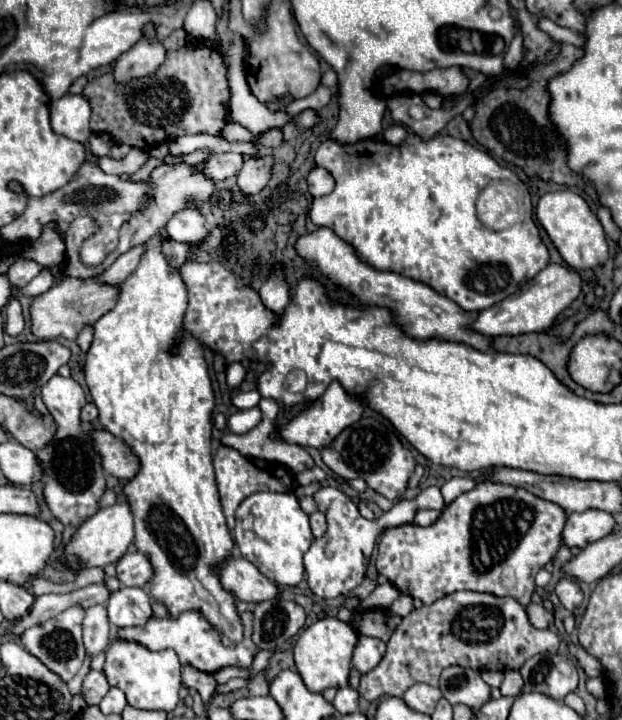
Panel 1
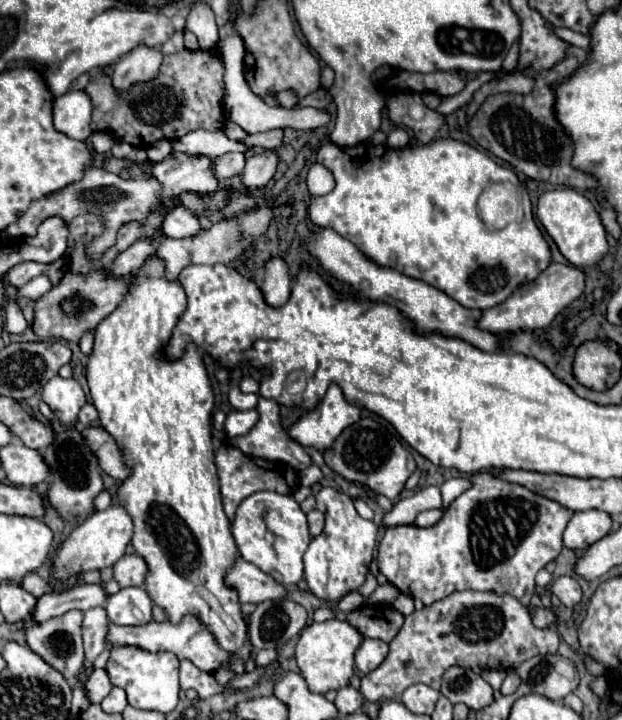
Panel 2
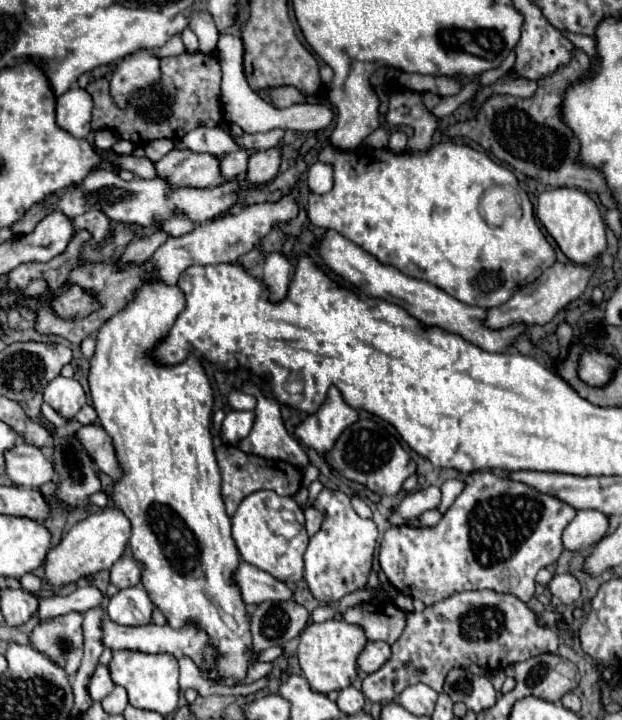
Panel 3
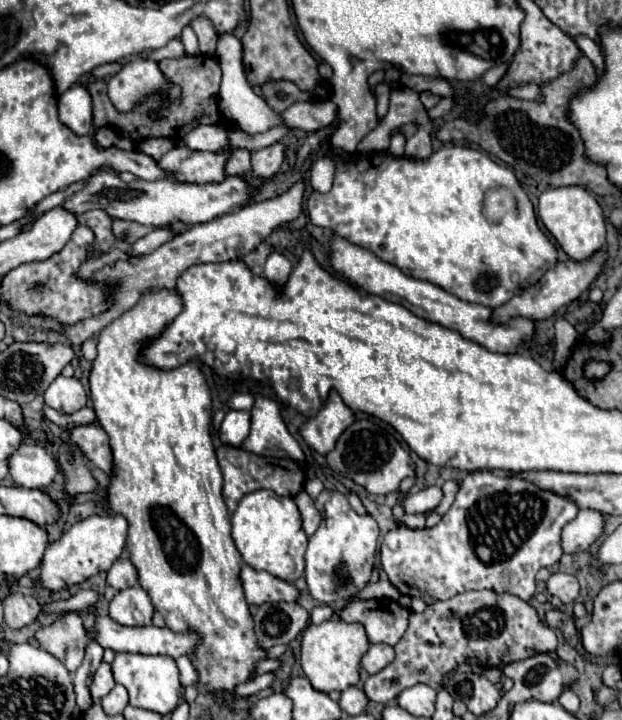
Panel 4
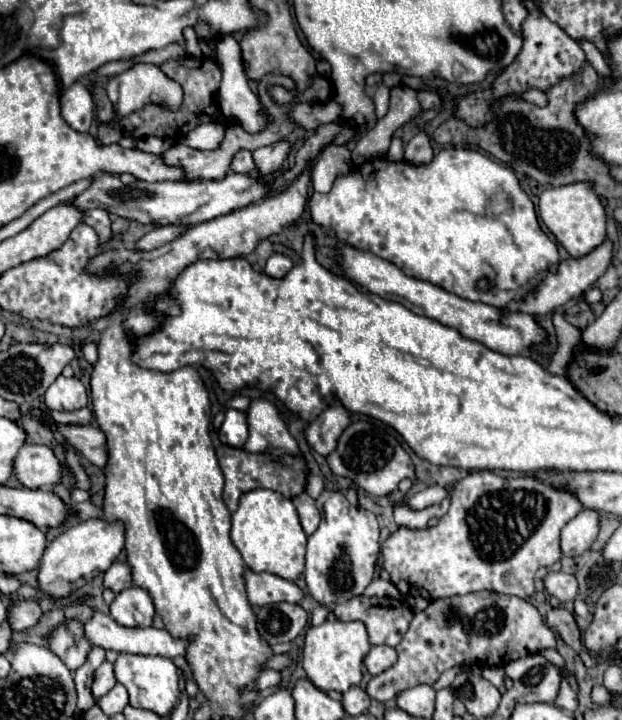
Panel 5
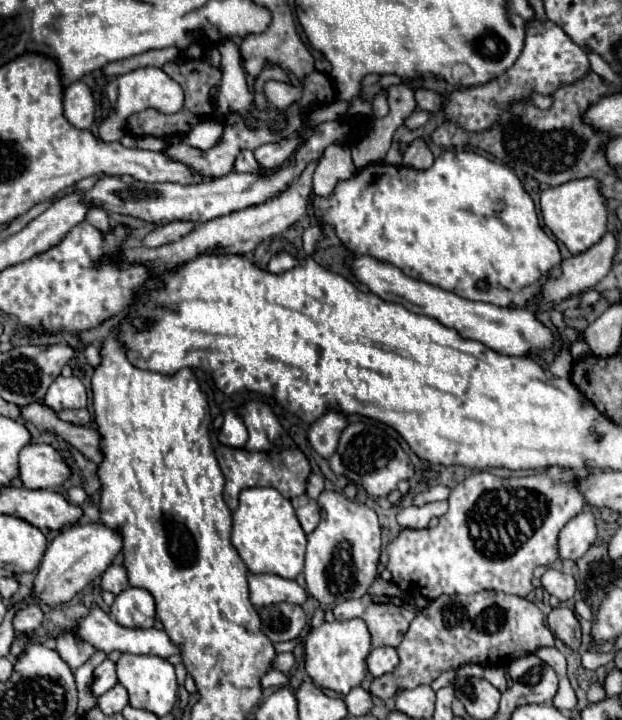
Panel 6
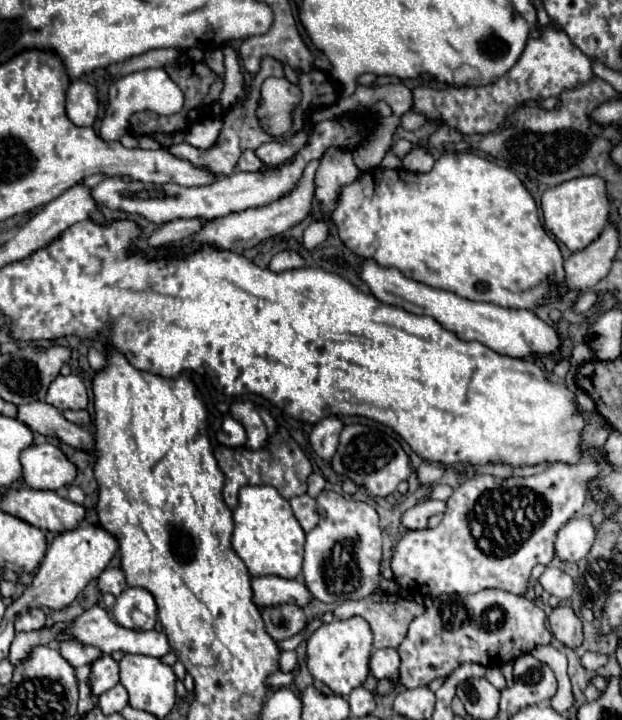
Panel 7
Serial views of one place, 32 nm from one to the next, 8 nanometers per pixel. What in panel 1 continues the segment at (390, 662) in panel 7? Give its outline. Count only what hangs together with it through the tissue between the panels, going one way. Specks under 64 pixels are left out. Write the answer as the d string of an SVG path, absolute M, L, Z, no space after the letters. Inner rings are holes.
M358 634L358 642L352 654L352 668L356 668L360 674L370 672L380 662L380 656L384 656L384 648L386 644L380 638Z

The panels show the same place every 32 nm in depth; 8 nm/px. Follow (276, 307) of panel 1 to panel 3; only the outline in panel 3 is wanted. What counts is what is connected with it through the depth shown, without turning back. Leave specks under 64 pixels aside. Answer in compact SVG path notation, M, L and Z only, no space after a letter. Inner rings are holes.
M270 254L264 264L264 286L270 302L282 302L290 284L290 262L282 254Z

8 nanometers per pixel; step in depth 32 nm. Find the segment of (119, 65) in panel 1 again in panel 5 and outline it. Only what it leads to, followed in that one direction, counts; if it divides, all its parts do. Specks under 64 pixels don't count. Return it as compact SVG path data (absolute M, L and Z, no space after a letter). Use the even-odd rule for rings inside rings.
M136 62L128 70L110 78L108 98L116 108L116 114L126 116L136 108L148 104L148 100L164 100L168 108L176 108L182 100L182 88L174 80L168 80L156 64Z

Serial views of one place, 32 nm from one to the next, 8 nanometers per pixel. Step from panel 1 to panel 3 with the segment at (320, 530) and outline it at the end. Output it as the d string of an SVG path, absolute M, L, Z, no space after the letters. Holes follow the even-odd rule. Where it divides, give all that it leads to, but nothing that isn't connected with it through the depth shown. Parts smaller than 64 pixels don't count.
M306 508L304 516L306 516L306 530L308 530L310 536L314 536L320 530L320 526L322 526L322 518L324 516L316 508Z

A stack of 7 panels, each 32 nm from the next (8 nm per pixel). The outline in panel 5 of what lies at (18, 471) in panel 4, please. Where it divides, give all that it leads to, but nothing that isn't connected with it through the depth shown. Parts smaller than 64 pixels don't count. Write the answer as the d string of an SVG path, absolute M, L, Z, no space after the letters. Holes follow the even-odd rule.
M24 444L12 464L14 478L26 488L52 488L60 474L62 464L48 446Z

